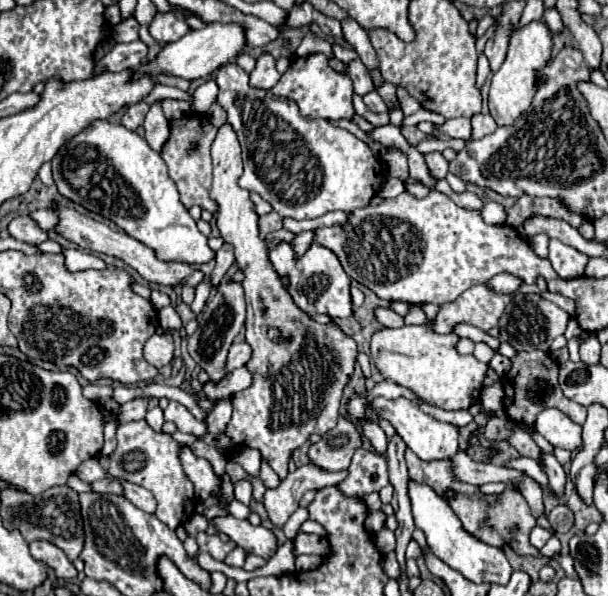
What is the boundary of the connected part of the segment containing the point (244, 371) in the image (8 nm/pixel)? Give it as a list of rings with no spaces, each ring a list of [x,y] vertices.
[[[238,368],[234,372],[230,372],[218,386],[214,384],[204,384],[204,392],[208,398],[230,398],[232,394],[246,390],[248,386],[252,386],[252,372],[248,368]]]

